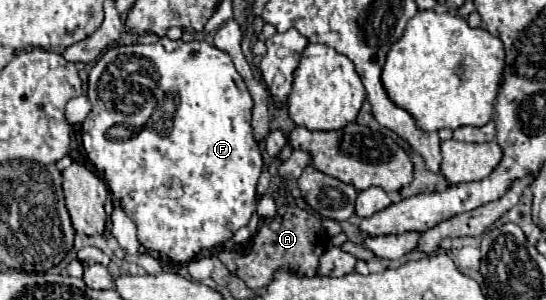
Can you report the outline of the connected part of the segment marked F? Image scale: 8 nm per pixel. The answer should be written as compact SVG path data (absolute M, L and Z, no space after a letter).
M157 41L153 45L139 45L139 43L113 45L101 55L101 59L89 71L87 97L93 105L93 109L91 109L89 117L83 121L81 141L87 151L87 157L91 159L91 163L99 171L99 175L107 181L111 195L121 201L125 213L137 225L139 243L151 251L167 255L175 263L187 263L197 257L201 249L215 249L219 245L225 245L237 229L241 229L241 227L245 227L245 223L249 223L249 217L255 211L255 187L257 187L257 179L263 171L263 159L261 159L261 151L253 137L253 127L251 127L253 99L251 99L241 75L237 73L229 53L209 45L207 41L191 41L191 43L179 41L179 49L175 49L175 51L167 51L163 47L163 43L173 43L173 41Z

